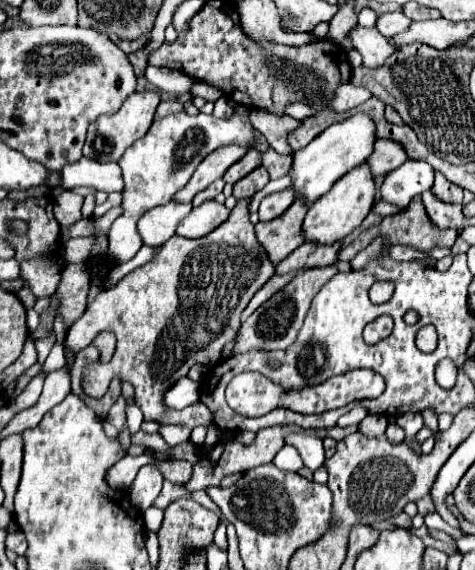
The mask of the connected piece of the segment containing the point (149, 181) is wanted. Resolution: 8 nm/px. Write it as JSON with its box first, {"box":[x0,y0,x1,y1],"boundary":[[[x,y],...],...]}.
{"box":[107,107,253,265],"boundary":[[[237,107],[237,115],[231,119],[217,119],[213,115],[187,115],[185,111],[167,115],[163,119],[155,119],[151,129],[145,137],[135,141],[123,157],[119,159],[119,167],[123,169],[125,179],[125,191],[123,191],[123,215],[115,219],[115,223],[109,229],[109,251],[107,261],[113,265],[125,263],[135,257],[135,253],[141,249],[143,241],[137,231],[137,221],[143,213],[157,205],[167,205],[173,195],[187,185],[193,171],[199,167],[199,163],[213,153],[215,149],[223,145],[249,145],[253,147],[253,129],[247,121],[247,109]]]}

